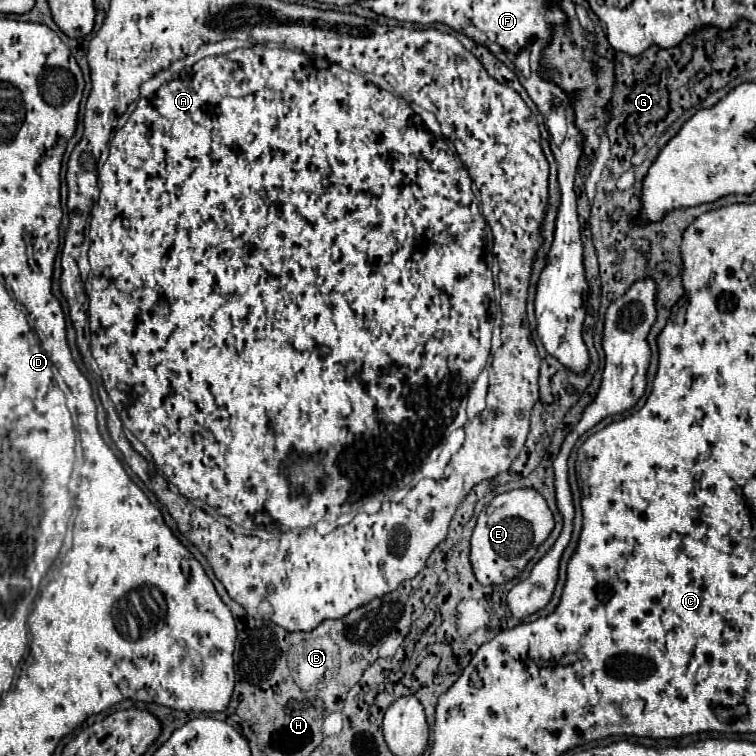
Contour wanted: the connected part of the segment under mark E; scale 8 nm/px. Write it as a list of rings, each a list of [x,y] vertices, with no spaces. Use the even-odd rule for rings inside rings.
[[[519,488],[495,496],[479,514],[471,536],[471,564],[475,578],[487,586],[503,584],[519,576],[553,528],[553,514],[535,488]]]

